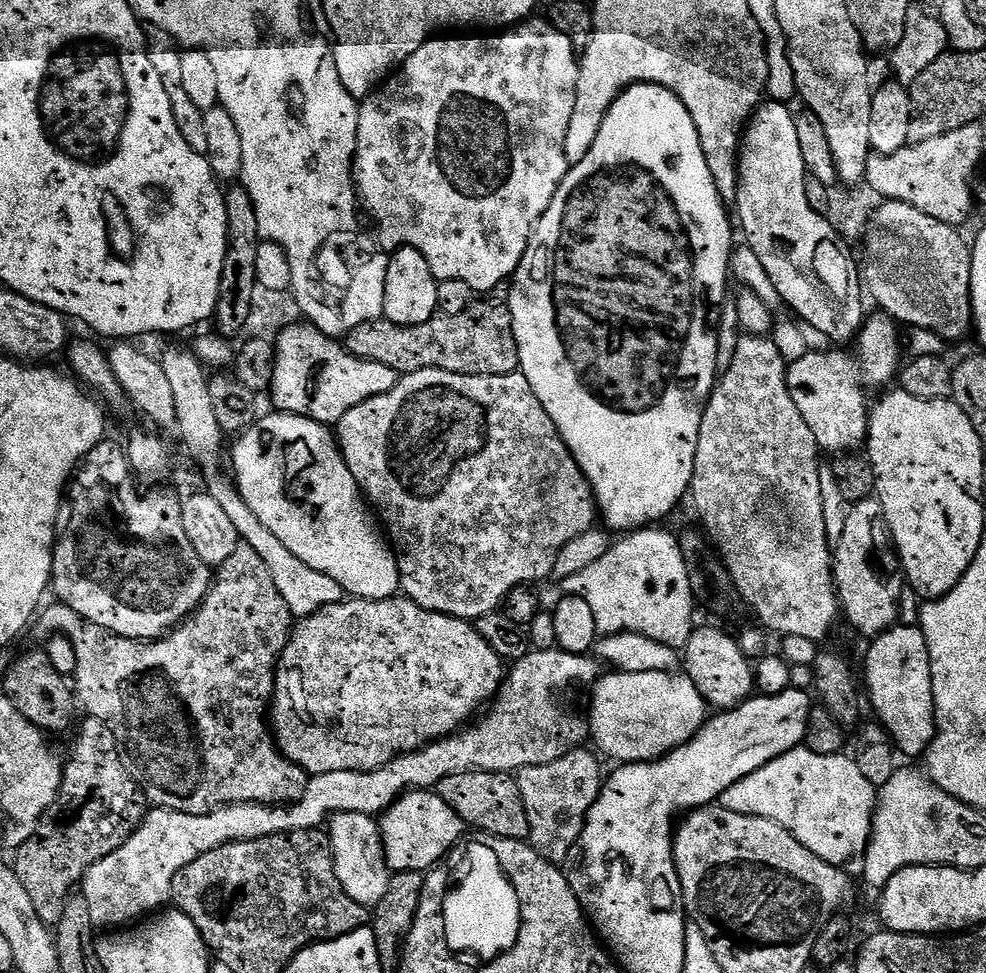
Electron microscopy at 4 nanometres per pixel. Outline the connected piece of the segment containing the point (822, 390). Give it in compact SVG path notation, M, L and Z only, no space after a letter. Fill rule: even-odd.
M887 314L869 315L854 341L856 353L852 350L825 350L814 352L809 350L804 357L788 364L788 389L790 398L794 398L794 406L798 406L802 418L806 418L806 426L810 426L810 434L814 434L817 449L829 448L832 454L844 454L849 450L865 443L868 438L868 413L870 411L870 399L868 392L875 388L884 390L888 384L897 379L902 368L900 352L902 356L902 332L897 321Z

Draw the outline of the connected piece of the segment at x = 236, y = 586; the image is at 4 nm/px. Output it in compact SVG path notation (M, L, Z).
M241 542L234 550L234 554L230 554L230 558L226 558L226 562L222 562L219 568L215 569L212 585L204 596L204 601L197 606L195 612L191 616L187 616L181 624L177 624L171 632L161 636L159 640L145 642L143 640L128 640L125 636L115 636L102 626L87 624L81 616L74 614L74 610L70 610L70 606L59 602L52 602L52 605L44 613L42 612L34 620L37 634L41 638L59 634L71 640L78 658L74 677L75 695L78 697L79 703L80 700L84 703L85 713L88 716L98 718L112 731L116 739L116 748L120 752L122 766L143 792L144 799L149 805L178 810L182 814L205 816L213 808L219 808L226 804L287 806L302 798L310 777L307 772L302 770L302 766L290 762L280 753L270 731L269 721L266 719L266 709L274 695L276 662L285 645L288 644L288 637L292 635L294 617L292 611L286 606L286 602L282 602L282 594L278 594L278 586L274 586L274 578L270 578L270 570L266 570L266 562L262 562L262 558L258 558L258 554L254 550L250 550L248 544Z

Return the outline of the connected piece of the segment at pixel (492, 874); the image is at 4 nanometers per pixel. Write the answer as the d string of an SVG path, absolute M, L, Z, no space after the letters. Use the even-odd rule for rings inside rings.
M470 846L470 856L462 856L464 864L468 867L466 880L462 886L452 894L448 902L448 912L446 912L446 926L443 933L446 936L448 950L476 950L482 956L490 956L514 940L516 934L516 900L502 878L502 860L496 854L496 850L490 846L490 850L482 846Z

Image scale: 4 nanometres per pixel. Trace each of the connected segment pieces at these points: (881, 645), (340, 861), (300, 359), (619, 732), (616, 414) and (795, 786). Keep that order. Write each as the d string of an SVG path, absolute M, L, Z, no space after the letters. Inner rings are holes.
M893 626L875 637L864 660L864 680L872 699L875 719L892 738L901 753L923 757L936 736L936 707L930 670L930 650L924 632L918 626Z
M337 812L327 821L328 848L332 851L334 874L354 898L354 902L365 906L375 906L386 894L390 869L384 861L384 843L380 838L380 825L373 817L366 814L354 814L353 812Z
M297 322L281 330L274 341L274 355L276 361L270 385L273 409L276 412L288 412L291 416L305 416L325 426L339 425L340 419L354 410L354 406L362 406L362 402L394 390L398 379L398 373L390 370L390 366L363 360L348 351L339 339L328 336L307 322Z
M612 670L609 676L601 675L591 685L592 705L586 715L591 739L596 739L595 747L613 756L616 762L642 764L646 760L660 760L693 736L708 719L710 708L691 678L677 672Z
M634 84L624 89L610 106L594 138L594 146L590 146L590 154L586 154L582 162L571 165L564 175L548 213L536 223L532 240L528 243L532 254L522 258L511 281L506 307L512 314L512 329L518 342L519 371L530 382L530 390L538 394L542 410L550 414L550 422L554 422L562 442L566 442L570 454L586 474L596 496L599 519L603 527L613 533L627 534L655 525L679 506L683 496L685 499L689 495L702 414L718 379L716 355L720 352L720 340L712 323L720 316L719 304L723 302L724 291L730 283L734 224L728 221L728 212L724 208L727 208L726 202L718 194L718 186L714 186L710 166L706 166L706 154L702 154L702 142L694 118L690 118L690 110L686 110L680 99L660 84Z
M798 746L774 758L774 762L762 766L762 770L734 782L734 786L727 788L718 801L719 807L726 810L778 822L790 835L798 838L798 842L802 842L810 854L818 854L818 858L837 866L848 866L855 856L856 859L863 857L872 838L872 814L877 803L877 789L862 778L862 770L858 770L855 760L844 754L814 754L807 746Z

